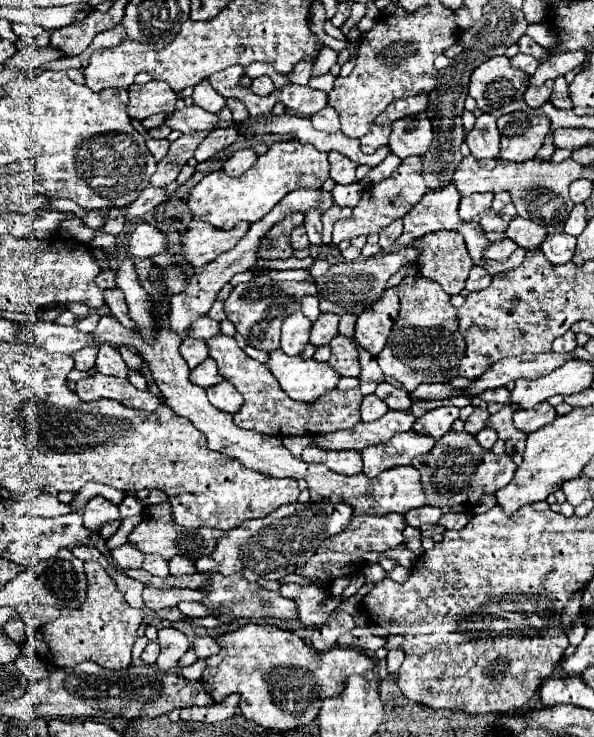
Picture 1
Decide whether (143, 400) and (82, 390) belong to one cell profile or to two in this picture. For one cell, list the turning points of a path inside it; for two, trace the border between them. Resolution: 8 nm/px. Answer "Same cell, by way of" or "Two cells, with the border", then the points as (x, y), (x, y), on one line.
Same cell, by way of (107, 392), (88, 396)

